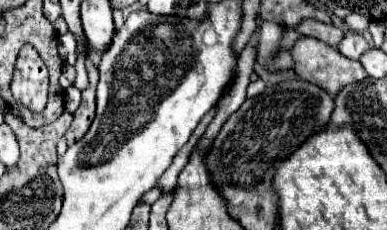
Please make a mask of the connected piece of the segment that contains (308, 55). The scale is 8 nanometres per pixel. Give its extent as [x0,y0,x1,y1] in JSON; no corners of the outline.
[290,36,366,96]

